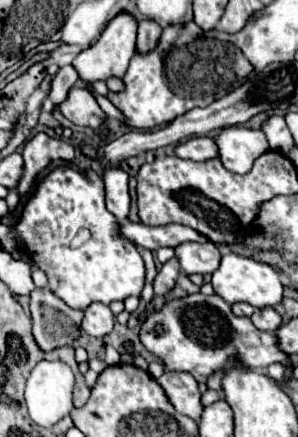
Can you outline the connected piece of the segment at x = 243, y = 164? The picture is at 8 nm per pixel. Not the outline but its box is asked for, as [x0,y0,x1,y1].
[217,126,269,174]

